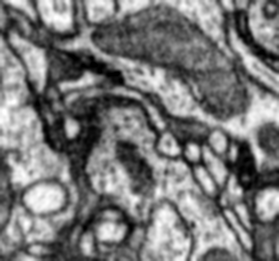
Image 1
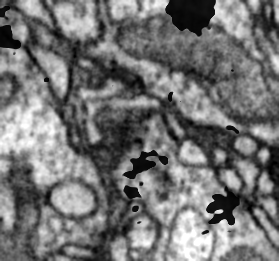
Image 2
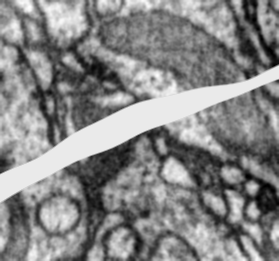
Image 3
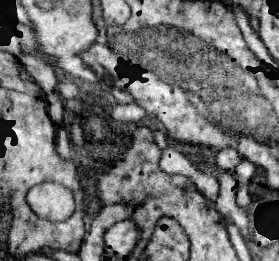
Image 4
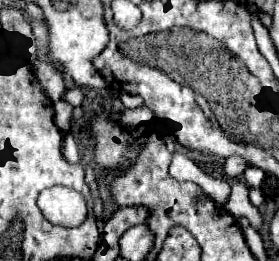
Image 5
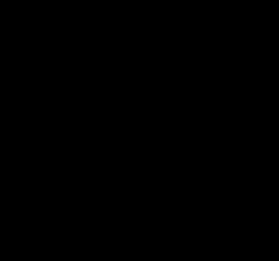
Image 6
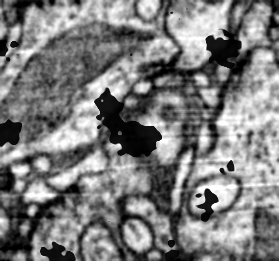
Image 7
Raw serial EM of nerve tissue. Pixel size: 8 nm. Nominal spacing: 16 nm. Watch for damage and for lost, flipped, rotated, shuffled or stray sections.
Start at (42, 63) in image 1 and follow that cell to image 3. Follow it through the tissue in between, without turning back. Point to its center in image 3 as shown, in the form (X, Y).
(43, 64)

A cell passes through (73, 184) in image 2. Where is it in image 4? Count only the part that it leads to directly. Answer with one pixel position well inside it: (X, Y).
(51, 202)

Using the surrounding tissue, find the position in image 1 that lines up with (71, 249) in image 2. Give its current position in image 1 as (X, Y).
(38, 248)

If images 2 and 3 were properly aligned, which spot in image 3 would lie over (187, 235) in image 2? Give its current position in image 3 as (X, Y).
(170, 260)

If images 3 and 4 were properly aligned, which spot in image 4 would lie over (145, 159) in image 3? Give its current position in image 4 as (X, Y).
(144, 149)

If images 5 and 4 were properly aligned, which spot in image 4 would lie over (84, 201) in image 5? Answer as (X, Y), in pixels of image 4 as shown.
(73, 197)

